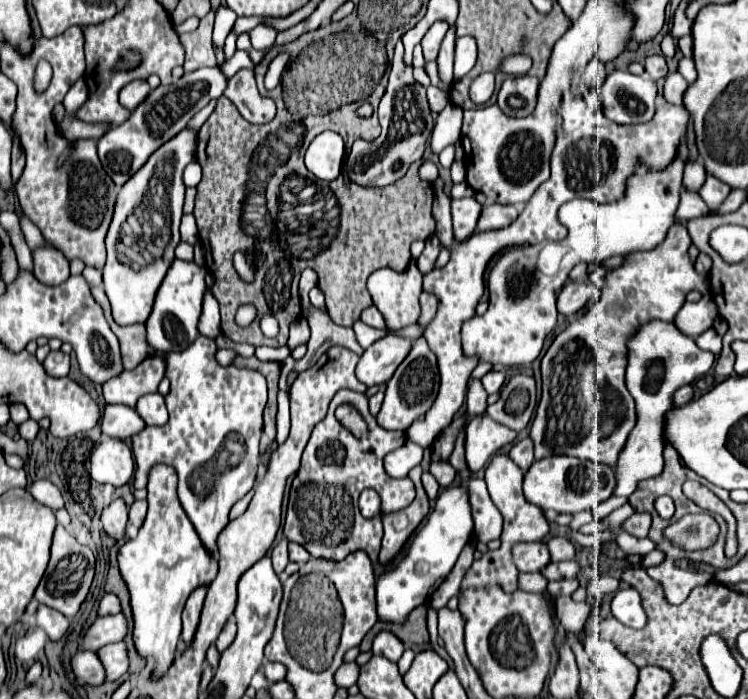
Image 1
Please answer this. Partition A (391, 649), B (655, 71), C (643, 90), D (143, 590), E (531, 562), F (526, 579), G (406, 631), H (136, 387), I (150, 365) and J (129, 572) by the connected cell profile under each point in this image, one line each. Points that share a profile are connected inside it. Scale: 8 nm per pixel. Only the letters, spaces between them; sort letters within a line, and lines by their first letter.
A
B
C
D J
E
F
G
H I

